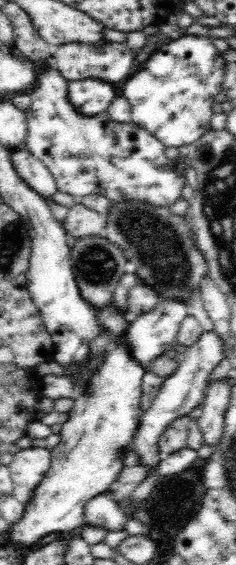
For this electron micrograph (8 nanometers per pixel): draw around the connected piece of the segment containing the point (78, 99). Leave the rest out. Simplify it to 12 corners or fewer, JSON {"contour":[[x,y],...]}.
{"contour":[[68,81],[67,100],[83,116],[106,111],[118,84]]}

